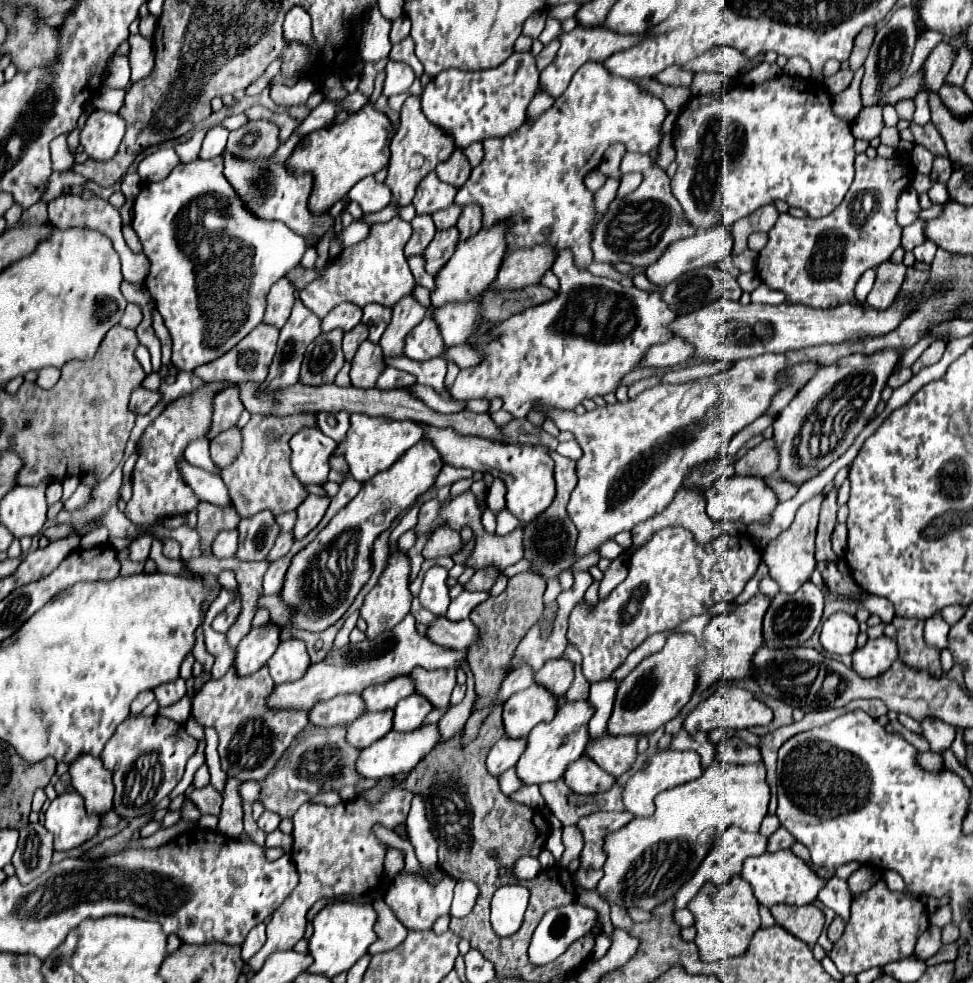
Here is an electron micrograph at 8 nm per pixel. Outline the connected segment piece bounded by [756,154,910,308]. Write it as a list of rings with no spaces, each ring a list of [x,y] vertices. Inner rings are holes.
[[[858,154],[854,166],[856,166],[856,178],[854,178],[844,202],[832,214],[814,220],[814,218],[794,218],[788,212],[784,212],[784,214],[780,214],[778,222],[768,232],[770,240],[760,250],[760,256],[756,262],[756,272],[762,280],[762,284],[766,284],[770,290],[784,292],[786,302],[790,302],[790,304],[806,304],[806,306],[814,306],[814,308],[834,308],[834,304],[842,304],[842,300],[854,300],[854,304],[858,304],[858,300],[854,296],[854,288],[856,288],[860,276],[868,268],[874,268],[882,262],[886,262],[892,256],[892,252],[900,246],[902,228],[896,222],[896,202],[898,202],[898,196],[902,194],[902,190],[906,190],[906,186],[910,186],[910,162],[904,156],[892,156],[892,158],[876,156],[874,160],[870,160],[866,154]],[[864,194],[872,194],[874,208],[866,218],[862,218],[862,224],[856,224],[854,206],[856,206],[856,202],[860,204]]]

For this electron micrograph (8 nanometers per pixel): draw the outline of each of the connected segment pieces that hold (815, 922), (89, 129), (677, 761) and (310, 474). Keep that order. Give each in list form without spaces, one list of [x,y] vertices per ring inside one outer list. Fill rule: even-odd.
[[[776,904],[770,908],[776,924],[786,928],[796,938],[804,940],[808,946],[814,946],[822,928],[824,928],[824,912],[814,904],[806,906],[790,906]]]
[[[94,110],[80,132],[80,146],[94,160],[110,160],[116,156],[124,134],[126,122],[120,114]]]
[[[660,750],[654,756],[650,756],[646,766],[642,770],[638,770],[624,786],[624,794],[622,794],[624,806],[634,816],[652,816],[654,814],[654,798],[658,792],[680,786],[690,780],[696,780],[700,774],[702,774],[702,766],[700,766],[700,756],[696,752]]]
[[[304,426],[298,430],[292,440],[292,470],[302,484],[322,486],[330,472],[328,458],[336,448],[336,442],[330,440],[318,426]]]

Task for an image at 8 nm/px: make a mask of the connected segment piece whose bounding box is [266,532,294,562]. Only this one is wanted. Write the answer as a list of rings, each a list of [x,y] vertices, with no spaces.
[[[290,532],[288,534],[280,534],[278,536],[278,540],[276,540],[276,544],[274,544],[274,548],[272,548],[272,552],[268,554],[268,562],[272,562],[272,560],[278,560],[278,558],[282,558],[284,554],[288,554],[290,552],[290,548],[292,548],[292,544],[294,544],[294,536],[290,536]]]

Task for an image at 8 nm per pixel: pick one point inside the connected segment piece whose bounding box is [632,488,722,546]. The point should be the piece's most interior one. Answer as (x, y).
(688, 510)

